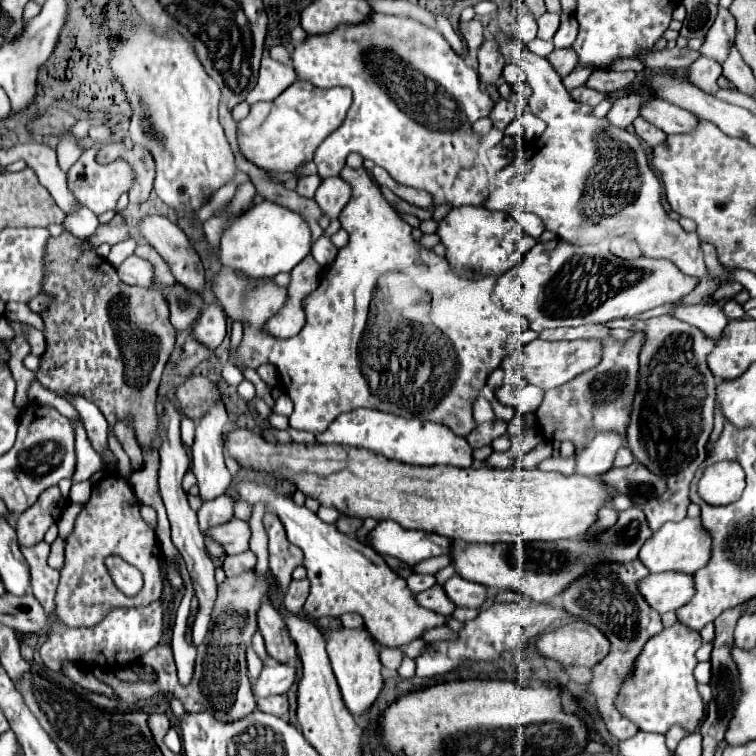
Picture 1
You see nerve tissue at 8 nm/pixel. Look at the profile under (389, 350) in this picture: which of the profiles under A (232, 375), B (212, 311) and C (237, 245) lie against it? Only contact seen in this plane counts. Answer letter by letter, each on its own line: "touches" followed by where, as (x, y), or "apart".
A: touches (233, 364)
B: touches (224, 307)
C: touches (237, 272)

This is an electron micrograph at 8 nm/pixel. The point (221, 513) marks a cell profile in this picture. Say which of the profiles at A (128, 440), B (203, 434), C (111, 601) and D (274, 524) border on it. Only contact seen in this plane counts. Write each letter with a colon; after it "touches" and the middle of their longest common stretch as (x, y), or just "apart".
A: apart
B: touches (216, 496)
C: apart
D: apart

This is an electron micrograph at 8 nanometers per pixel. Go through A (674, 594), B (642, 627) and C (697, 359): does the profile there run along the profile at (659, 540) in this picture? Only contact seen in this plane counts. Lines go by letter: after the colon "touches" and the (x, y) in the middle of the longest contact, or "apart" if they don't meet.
A: touches (672, 570)
B: touches (644, 565)
C: touches (668, 522)

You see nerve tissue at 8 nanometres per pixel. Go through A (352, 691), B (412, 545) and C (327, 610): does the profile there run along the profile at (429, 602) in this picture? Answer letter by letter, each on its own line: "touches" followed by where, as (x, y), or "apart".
A: apart
B: apart
C: touches (428, 608)

